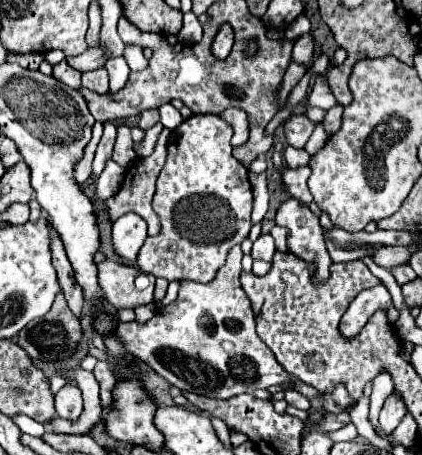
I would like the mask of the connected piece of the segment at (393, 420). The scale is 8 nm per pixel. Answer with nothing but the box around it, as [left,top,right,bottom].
[380,395,406,435]

